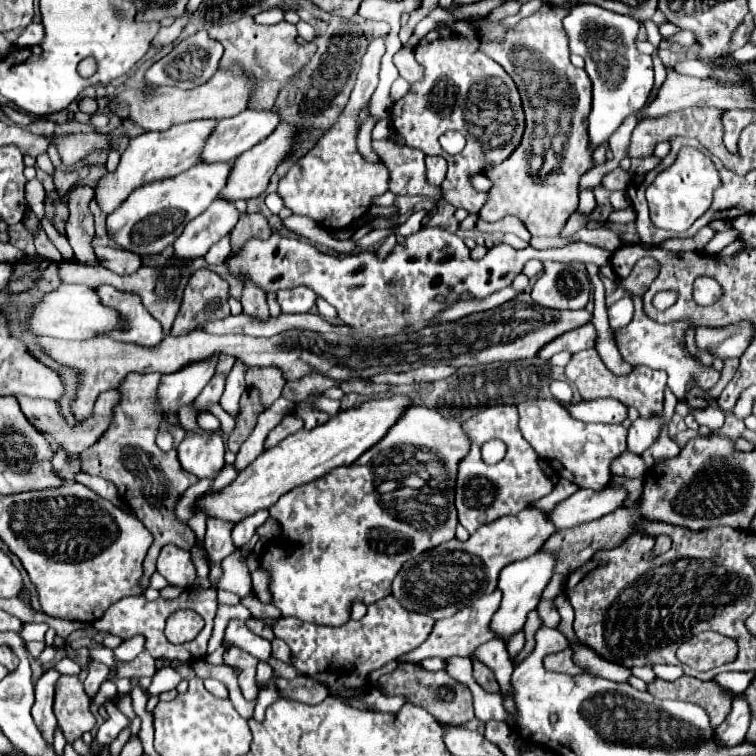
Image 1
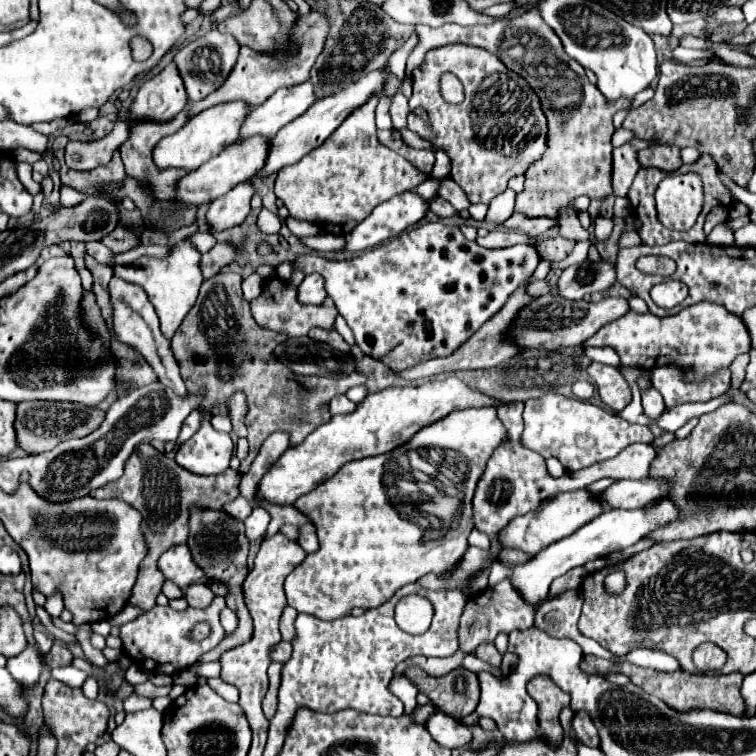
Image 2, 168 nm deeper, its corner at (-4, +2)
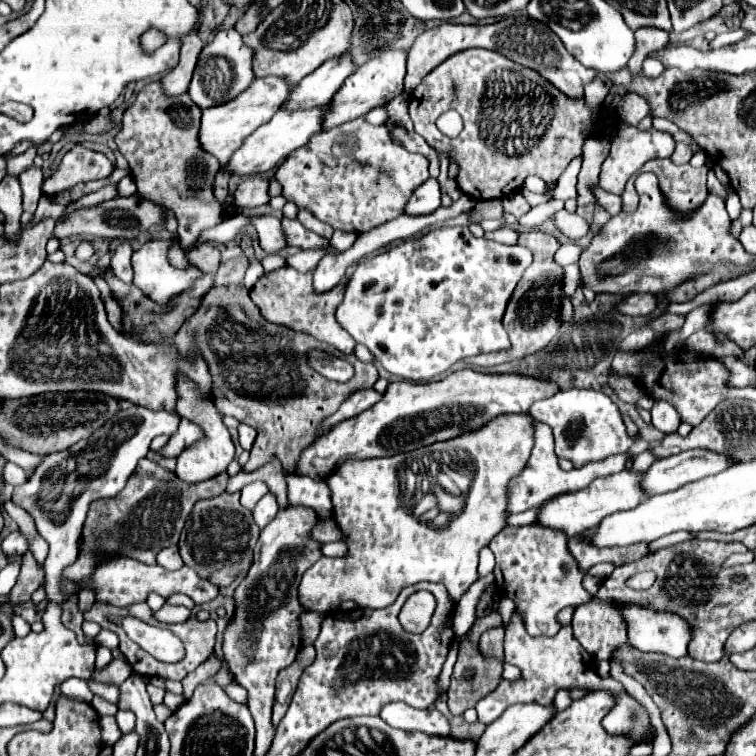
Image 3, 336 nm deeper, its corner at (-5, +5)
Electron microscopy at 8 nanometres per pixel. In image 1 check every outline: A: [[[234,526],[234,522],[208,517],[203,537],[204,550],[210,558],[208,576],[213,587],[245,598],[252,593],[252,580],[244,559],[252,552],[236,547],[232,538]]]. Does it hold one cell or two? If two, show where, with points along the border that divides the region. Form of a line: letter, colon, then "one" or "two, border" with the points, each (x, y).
A: two, border (238, 548), (219, 564), (220, 574), (213, 586)

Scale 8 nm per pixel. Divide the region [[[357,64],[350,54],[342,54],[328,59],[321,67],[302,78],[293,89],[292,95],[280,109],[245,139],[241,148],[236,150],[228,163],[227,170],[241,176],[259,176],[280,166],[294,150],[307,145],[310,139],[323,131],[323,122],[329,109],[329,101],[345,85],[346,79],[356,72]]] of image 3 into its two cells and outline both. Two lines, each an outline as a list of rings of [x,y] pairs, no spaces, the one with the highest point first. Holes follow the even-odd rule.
[[[349,53],[328,59],[321,67],[310,73],[310,76],[302,78],[284,106],[294,109],[329,104],[356,69],[357,64],[353,62]]]
[[[329,104],[311,106],[310,108],[296,107],[294,109],[282,106],[270,118],[270,121],[251,133],[241,148],[231,155],[227,170],[239,176],[259,176],[267,171],[270,172],[271,169],[276,169],[285,161],[286,157],[290,156],[290,153],[307,145],[310,139],[317,136],[319,131],[323,131],[323,122],[328,109]]]

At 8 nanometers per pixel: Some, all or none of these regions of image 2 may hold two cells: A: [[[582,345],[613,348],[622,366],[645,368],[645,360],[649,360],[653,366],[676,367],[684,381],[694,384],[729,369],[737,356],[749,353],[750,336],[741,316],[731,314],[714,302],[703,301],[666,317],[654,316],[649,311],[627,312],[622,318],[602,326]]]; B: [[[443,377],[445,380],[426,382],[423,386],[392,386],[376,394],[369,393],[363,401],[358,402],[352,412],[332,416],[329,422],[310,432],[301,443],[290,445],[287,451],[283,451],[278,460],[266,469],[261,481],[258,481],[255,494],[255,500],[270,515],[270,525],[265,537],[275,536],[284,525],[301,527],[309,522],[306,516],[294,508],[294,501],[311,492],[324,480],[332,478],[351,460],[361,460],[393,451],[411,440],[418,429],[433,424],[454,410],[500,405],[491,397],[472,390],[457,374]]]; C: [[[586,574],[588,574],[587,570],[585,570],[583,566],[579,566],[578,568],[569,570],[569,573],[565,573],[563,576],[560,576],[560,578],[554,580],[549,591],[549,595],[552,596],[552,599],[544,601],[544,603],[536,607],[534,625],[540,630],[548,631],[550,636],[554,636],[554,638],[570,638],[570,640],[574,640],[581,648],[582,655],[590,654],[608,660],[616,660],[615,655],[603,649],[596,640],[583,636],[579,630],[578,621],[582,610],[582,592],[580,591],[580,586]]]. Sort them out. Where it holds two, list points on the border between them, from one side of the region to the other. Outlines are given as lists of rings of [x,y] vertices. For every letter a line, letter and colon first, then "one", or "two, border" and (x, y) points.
A: one
B: two, border (259, 502), (265, 501), (273, 504), (291, 505)
C: two, border (579, 589), (569, 589), (560, 595), (552, 597)

